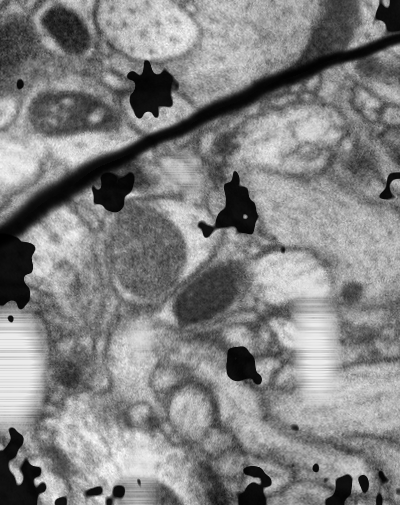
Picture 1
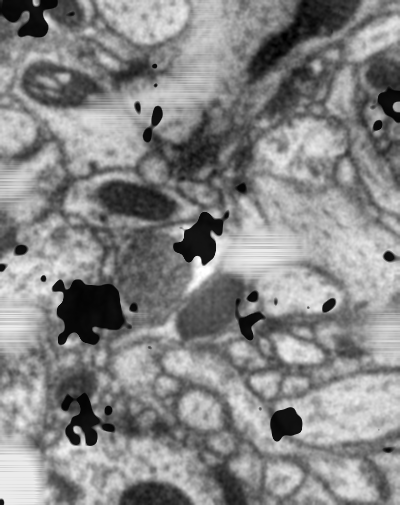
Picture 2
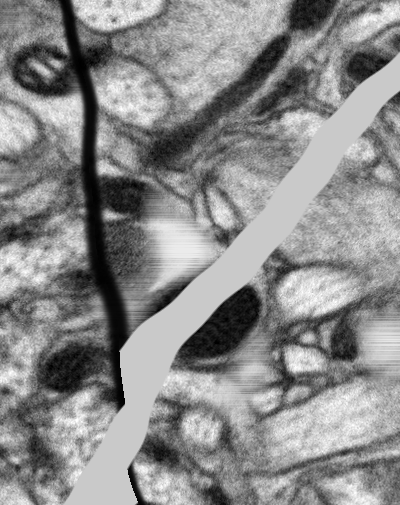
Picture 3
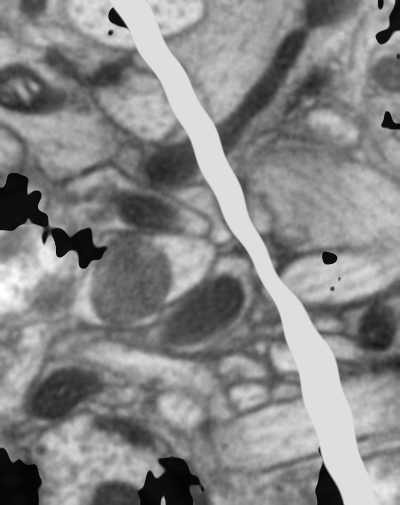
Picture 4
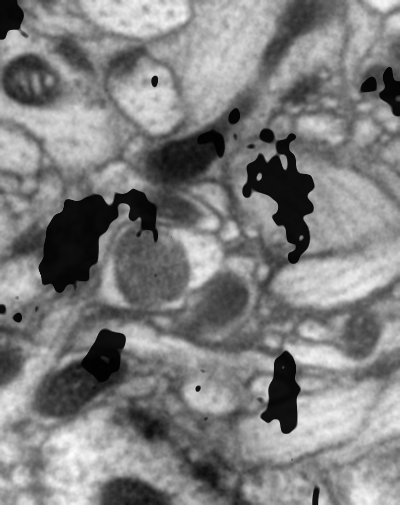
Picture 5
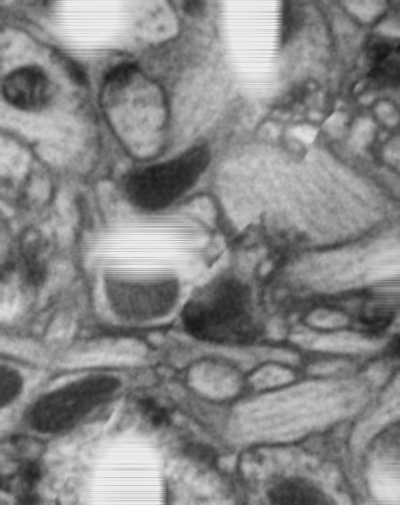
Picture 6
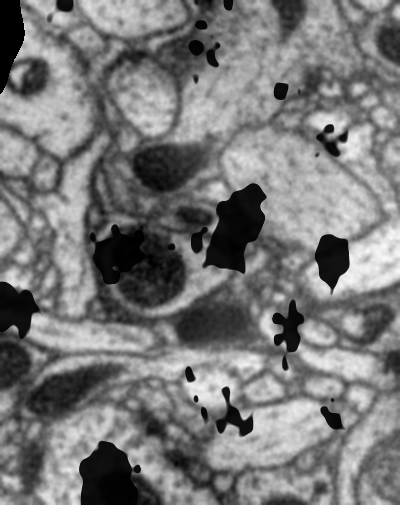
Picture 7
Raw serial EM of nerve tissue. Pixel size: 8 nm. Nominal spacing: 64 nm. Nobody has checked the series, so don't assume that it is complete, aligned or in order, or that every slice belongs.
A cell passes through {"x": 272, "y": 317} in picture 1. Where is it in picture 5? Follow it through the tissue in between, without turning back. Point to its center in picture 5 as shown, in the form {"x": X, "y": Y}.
{"x": 327, "y": 354}

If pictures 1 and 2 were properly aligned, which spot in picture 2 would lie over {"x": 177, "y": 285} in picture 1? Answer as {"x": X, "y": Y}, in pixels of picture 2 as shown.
{"x": 180, "y": 301}

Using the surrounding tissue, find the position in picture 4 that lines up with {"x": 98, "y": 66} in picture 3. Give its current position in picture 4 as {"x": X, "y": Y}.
{"x": 117, "y": 82}

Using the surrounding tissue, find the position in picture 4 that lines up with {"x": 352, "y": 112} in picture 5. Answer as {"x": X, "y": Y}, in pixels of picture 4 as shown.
{"x": 365, "y": 106}

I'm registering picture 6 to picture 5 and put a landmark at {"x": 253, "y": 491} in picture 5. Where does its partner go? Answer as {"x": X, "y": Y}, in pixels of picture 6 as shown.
{"x": 252, "y": 467}

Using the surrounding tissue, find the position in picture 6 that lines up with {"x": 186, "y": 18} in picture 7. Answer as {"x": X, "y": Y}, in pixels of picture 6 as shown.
{"x": 177, "y": 29}

